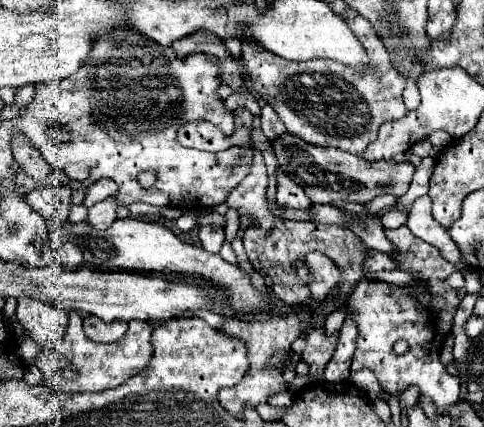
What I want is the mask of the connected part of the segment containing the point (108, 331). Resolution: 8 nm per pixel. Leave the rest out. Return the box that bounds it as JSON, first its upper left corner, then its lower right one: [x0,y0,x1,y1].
[83,316,127,344]

